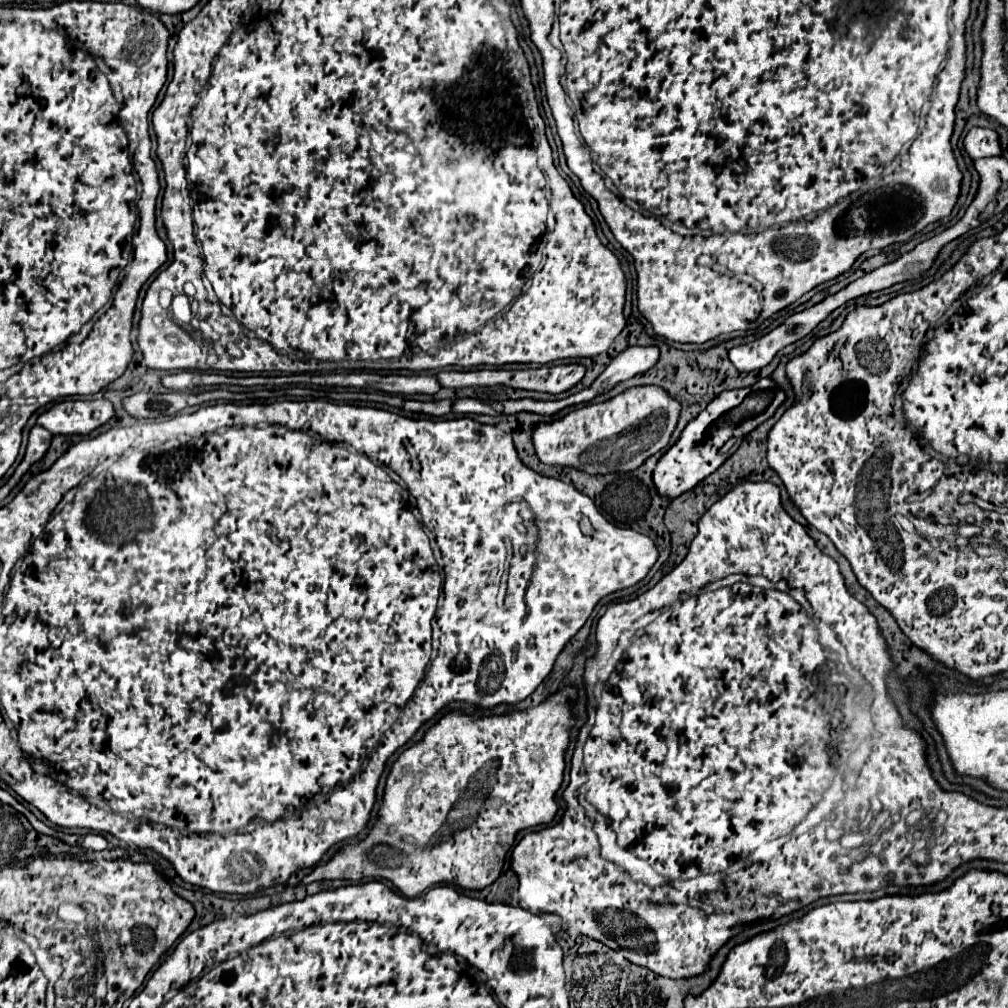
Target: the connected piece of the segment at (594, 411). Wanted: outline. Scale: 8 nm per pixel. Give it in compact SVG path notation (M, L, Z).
M640 386L630 388L624 394L618 394L616 398L602 402L602 404L588 404L580 410L574 410L566 414L564 418L556 422L542 422L532 430L532 440L536 446L536 454L540 462L544 464L560 464L560 466L574 466L582 472L590 474L608 474L608 472L632 472L640 468L652 454L660 452L668 440L670 434L676 428L680 414L680 404L672 400L666 390L658 386Z

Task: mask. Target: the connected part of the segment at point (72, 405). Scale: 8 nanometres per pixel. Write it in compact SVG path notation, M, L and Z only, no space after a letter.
M72 400L54 404L38 416L38 424L52 434L90 434L114 416L116 410L110 400Z

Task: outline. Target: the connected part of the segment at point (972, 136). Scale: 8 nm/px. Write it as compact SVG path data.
M972 128L964 140L964 146L974 160L988 156L1002 156L998 132L990 128Z

